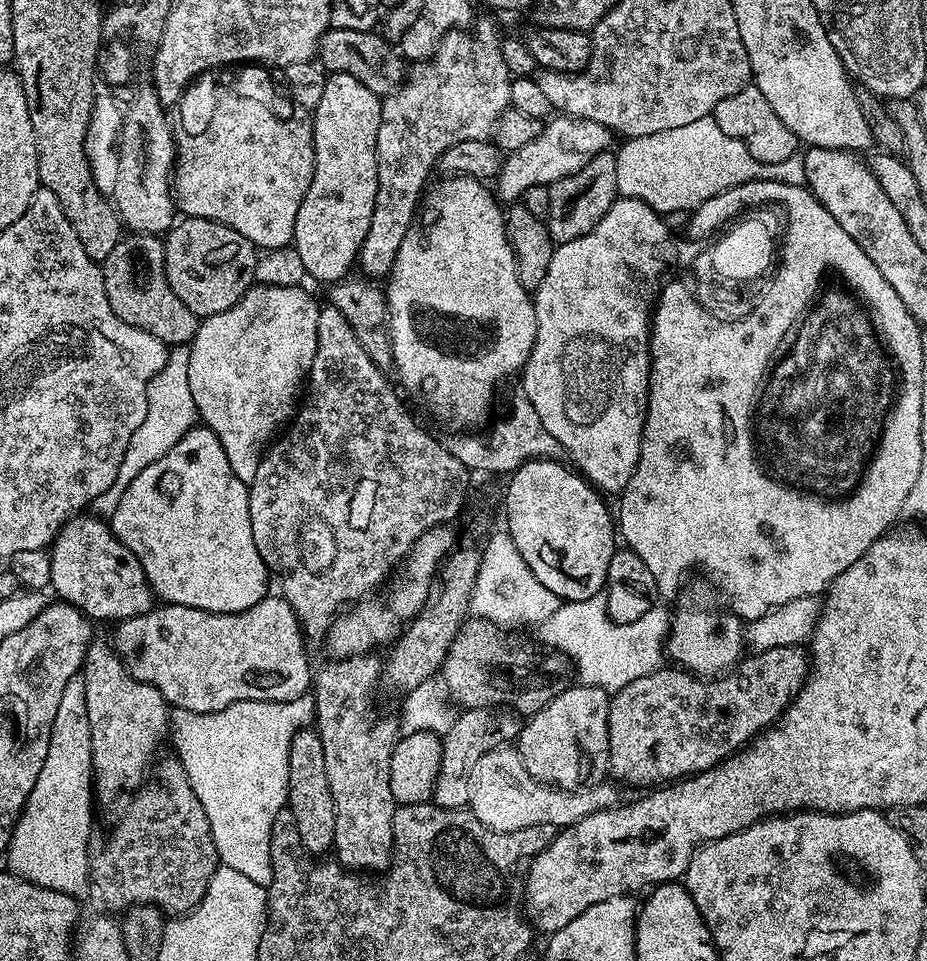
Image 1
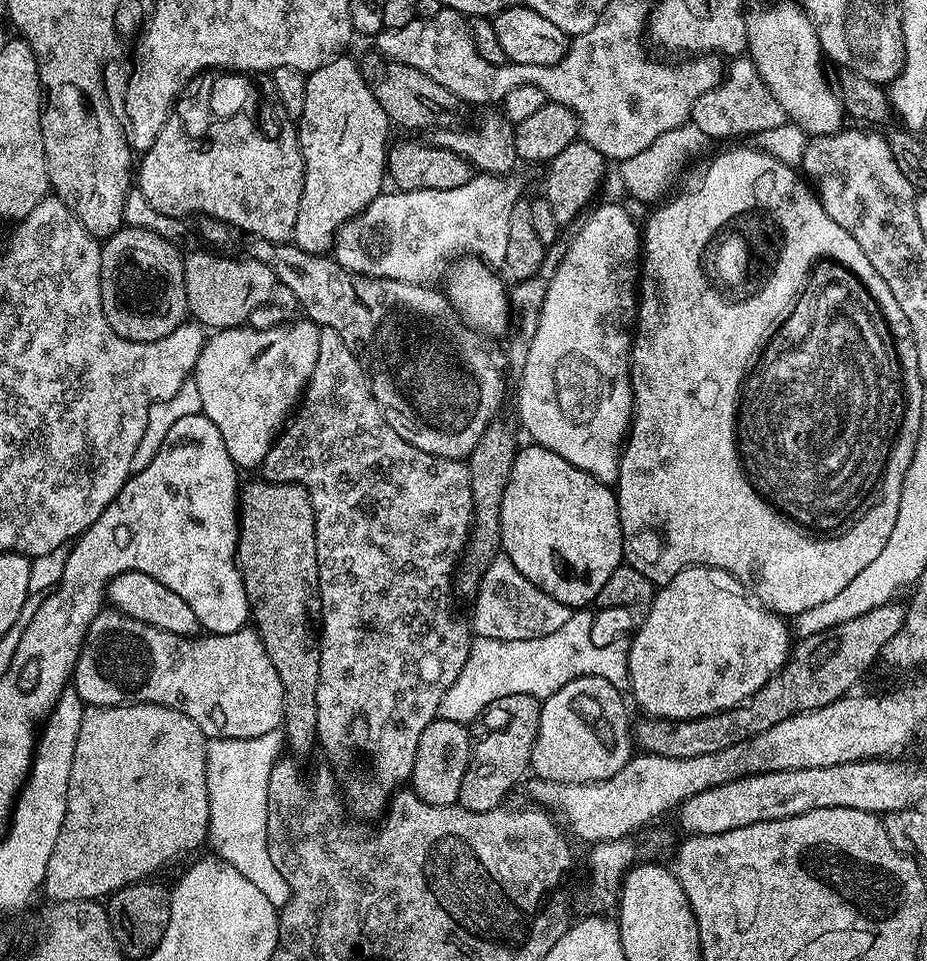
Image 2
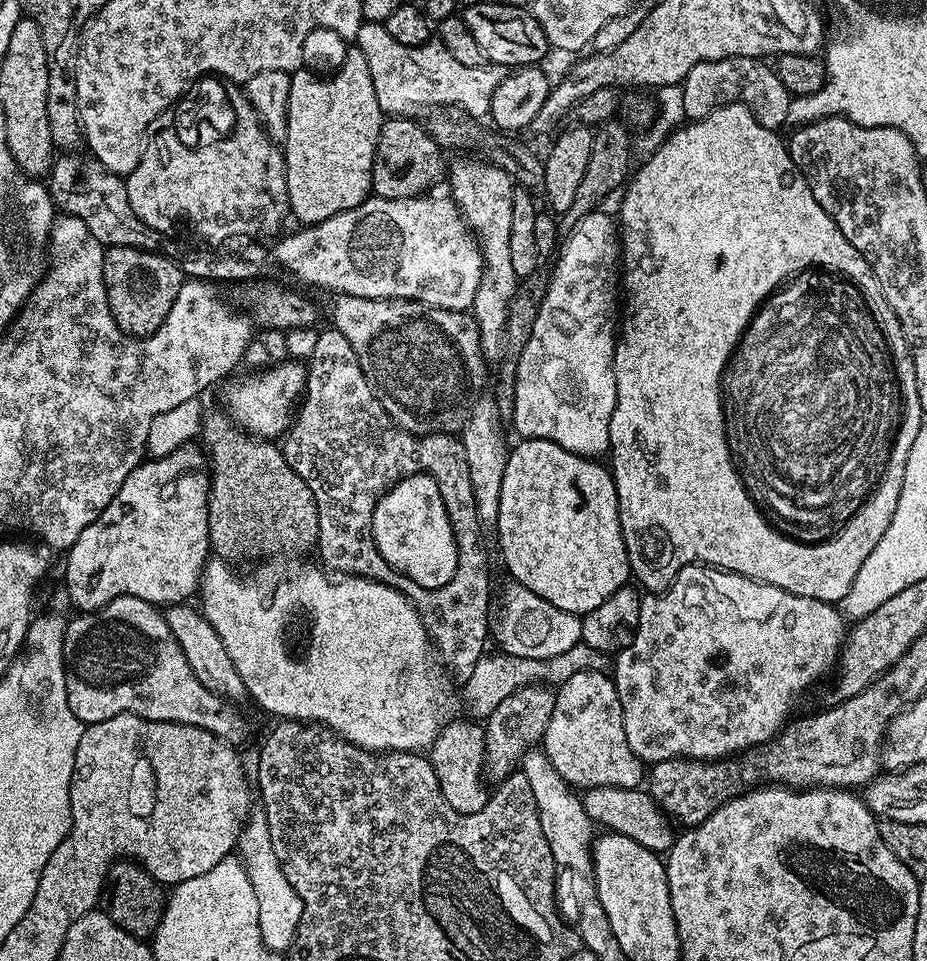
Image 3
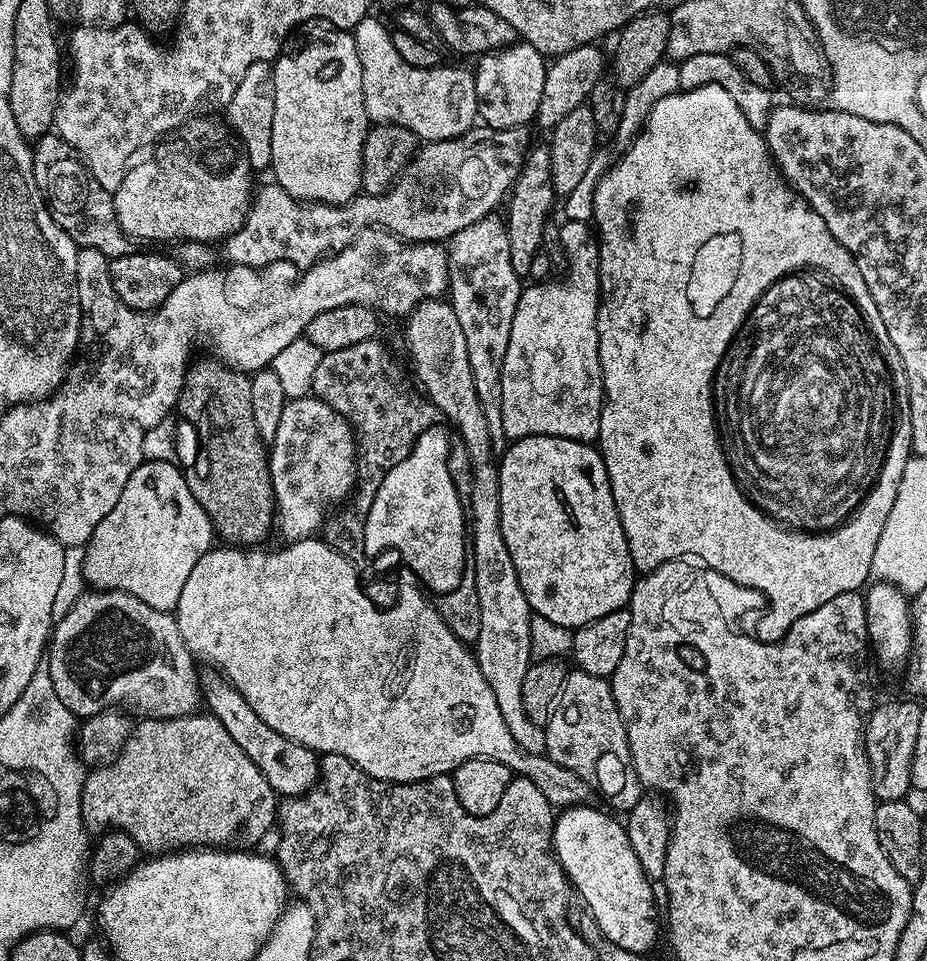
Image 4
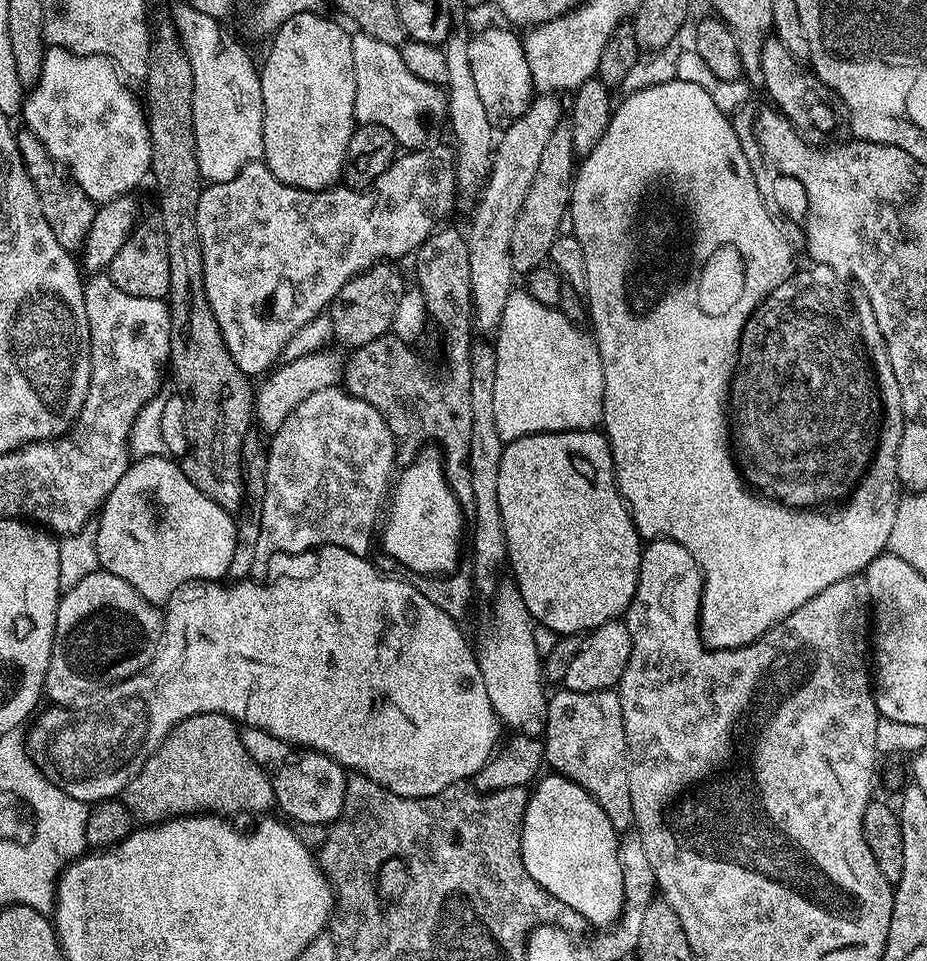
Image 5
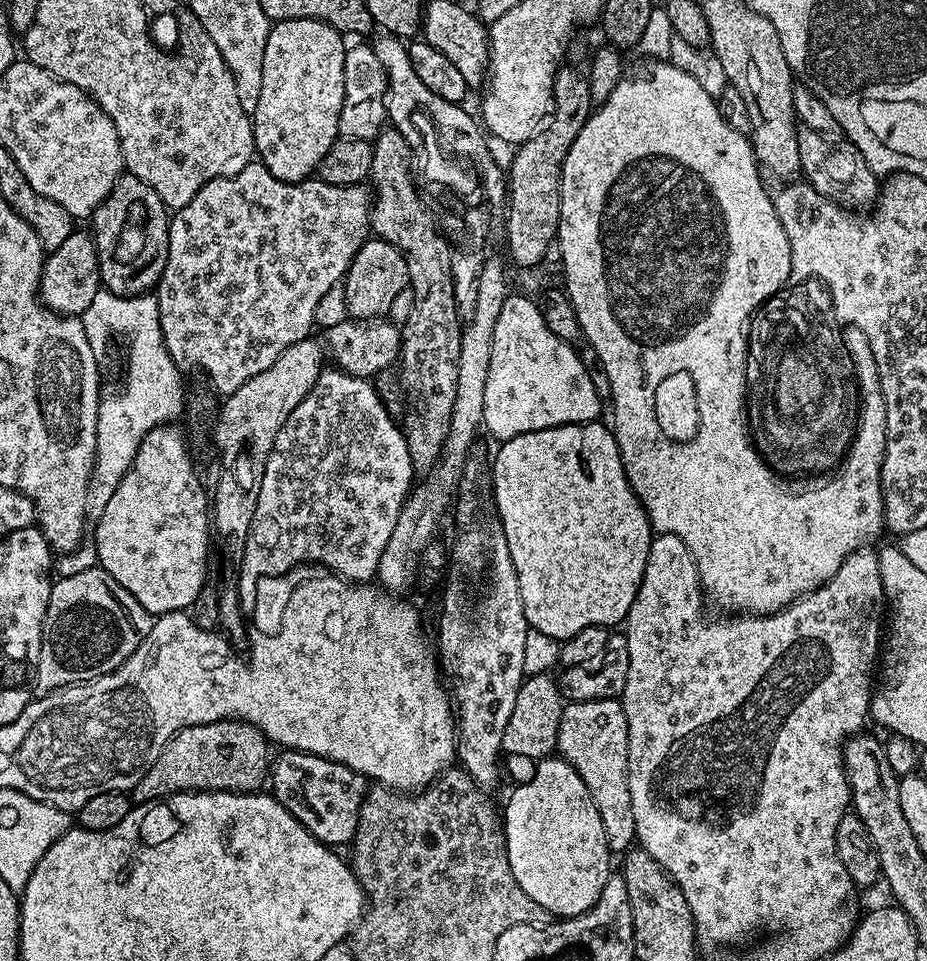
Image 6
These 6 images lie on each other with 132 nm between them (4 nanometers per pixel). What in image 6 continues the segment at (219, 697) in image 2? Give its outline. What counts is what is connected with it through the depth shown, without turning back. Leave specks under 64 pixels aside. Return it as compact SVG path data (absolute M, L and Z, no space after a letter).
M97 566L82 570L82 574L60 576L50 590L48 613L44 619L44 636L40 639L40 657L34 669L34 688L37 693L47 694L83 685L100 676L108 676L120 668L140 648L152 629L154 617L144 609L134 594L119 584L109 572Z

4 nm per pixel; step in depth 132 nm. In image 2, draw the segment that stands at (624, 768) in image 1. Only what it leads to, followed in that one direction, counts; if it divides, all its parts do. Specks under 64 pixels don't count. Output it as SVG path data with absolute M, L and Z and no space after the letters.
M889 602L854 618L850 622L842 622L830 630L822 630L813 636L806 636L795 641L791 649L788 661L775 676L766 682L747 702L738 708L728 708L724 712L716 712L713 716L703 716L697 720L654 720L651 718L641 719L641 724L634 728L634 740L640 744L645 753L653 756L669 756L670 758L690 758L710 754L718 750L726 750L743 740L749 740L752 736L762 734L770 730L772 726L778 726L786 718L796 716L799 712L818 710L822 706L830 706L830 702L840 700L853 691L852 688L859 682L860 676L864 676L872 668L872 663L880 660L880 652L884 644L898 634L904 625L904 614L906 611L903 603Z

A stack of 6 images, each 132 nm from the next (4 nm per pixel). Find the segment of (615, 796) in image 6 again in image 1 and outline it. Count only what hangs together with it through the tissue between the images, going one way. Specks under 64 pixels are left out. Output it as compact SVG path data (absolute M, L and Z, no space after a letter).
M583 683L577 687L569 686L542 710L527 717L518 737L518 751L526 770L530 770L535 780L553 788L590 788L605 783L609 775L609 693Z

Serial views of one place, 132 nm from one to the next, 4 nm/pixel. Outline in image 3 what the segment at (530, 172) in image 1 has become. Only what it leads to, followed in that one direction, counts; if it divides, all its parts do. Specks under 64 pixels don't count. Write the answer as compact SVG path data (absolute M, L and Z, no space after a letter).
M375 194L369 195L358 206L342 210L334 214L334 218L326 218L326 222L301 227L301 232L293 236L281 235L274 260L294 279L312 288L325 288L331 294L371 300L407 300L430 308L468 312L484 269L479 243L465 224L455 200L428 199L411 196L387 200Z

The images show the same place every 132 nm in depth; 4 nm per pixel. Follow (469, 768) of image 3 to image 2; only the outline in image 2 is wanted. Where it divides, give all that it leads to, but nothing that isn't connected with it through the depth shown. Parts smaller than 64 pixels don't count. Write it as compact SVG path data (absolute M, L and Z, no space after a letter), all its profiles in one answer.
M441 718L432 720L430 726L422 730L422 738L418 738L414 770L410 777L411 791L415 792L418 798L422 798L422 802L430 802L430 806L451 808L459 801L462 778L473 755L472 740L467 731L469 729L465 725Z

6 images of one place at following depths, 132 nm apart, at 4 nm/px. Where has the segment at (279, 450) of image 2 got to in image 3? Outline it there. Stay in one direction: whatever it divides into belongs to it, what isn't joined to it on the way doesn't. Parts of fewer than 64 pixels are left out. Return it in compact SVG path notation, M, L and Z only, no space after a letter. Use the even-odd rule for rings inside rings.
M335 330L321 331L317 338L317 345L314 346L314 352L311 359L306 364L306 387L302 393L302 403L299 405L298 411L295 413L292 426L286 433L286 439L282 444L282 451L286 462L294 470L294 474L298 474L306 482L306 486L310 486L310 490L314 494L314 502L318 506L318 522L320 523L320 539L318 541L318 552L320 548L320 556L323 567L331 570L336 574L347 574L350 576L365 576L368 580L381 580L383 584L389 584L391 588L396 588L399 592L404 593L409 600L416 606L416 613L422 618L424 629L428 631L431 643L440 647L440 656L457 672L461 678L467 678L475 664L480 660L481 656L485 655L484 639L489 639L490 636L490 612L488 616L488 556L484 553L484 544L480 540L476 540L482 533L482 525L478 518L478 512L474 506L474 490L470 490L470 466L466 462L466 450L462 446L462 442L455 435L439 432L438 434L430 434L429 436L414 436L410 432L404 432L393 424L390 417L386 414L386 410L382 410L382 402L378 402L378 398L372 392L372 387L366 382L366 378L362 374L362 366L358 366L358 358L354 354L354 350L350 346L350 342ZM424 473L432 476L441 491L443 492L446 514L449 515L450 526L453 528L453 534L456 536L457 544L457 569L454 571L454 576L450 582L438 589L424 589L420 585L416 585L414 581L409 580L407 576L401 575L391 565L384 560L382 554L379 553L378 546L375 545L375 540L372 537L372 515L374 514L375 506L379 502L381 496L387 490L400 480L407 478L410 475L418 475Z

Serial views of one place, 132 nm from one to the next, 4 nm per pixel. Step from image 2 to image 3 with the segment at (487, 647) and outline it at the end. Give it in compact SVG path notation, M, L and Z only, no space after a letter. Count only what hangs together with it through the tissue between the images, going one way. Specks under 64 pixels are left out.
M581 642L575 644L565 654L555 655L552 659L518 658L501 652L485 654L472 668L471 674L466 678L466 700L471 710L478 718L486 718L498 704L520 688L535 685L537 682L548 686L564 684L568 677L583 671L603 671L606 666L605 655L596 649Z

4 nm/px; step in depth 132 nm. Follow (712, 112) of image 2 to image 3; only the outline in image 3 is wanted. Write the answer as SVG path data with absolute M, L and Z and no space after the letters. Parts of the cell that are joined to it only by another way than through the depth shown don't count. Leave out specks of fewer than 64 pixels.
M731 56L710 62L698 62L690 74L686 74L682 85L683 109L689 121L706 118L715 108L723 104L744 104L762 126L780 130L788 124L788 111L792 96L782 86L775 71L768 68L763 59L755 56Z

